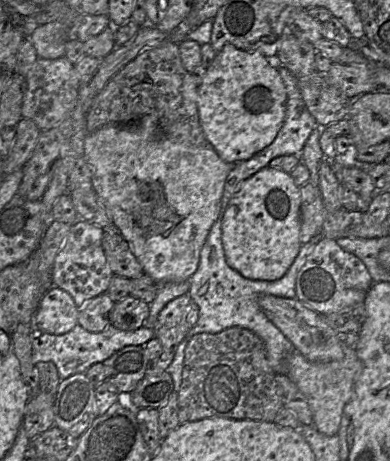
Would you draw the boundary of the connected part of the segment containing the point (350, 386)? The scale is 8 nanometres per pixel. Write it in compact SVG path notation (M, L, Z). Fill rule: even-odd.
M343 342L344 357L340 361L311 362L298 351L288 360L287 376L306 397L313 414L313 426L326 436L338 435L343 410L353 396L354 384L361 373L362 362L352 342Z

